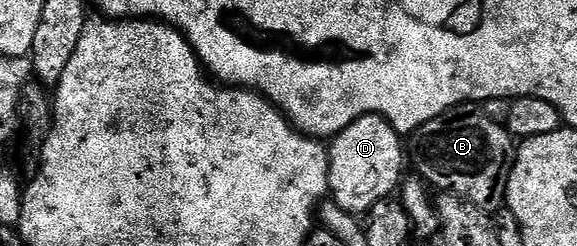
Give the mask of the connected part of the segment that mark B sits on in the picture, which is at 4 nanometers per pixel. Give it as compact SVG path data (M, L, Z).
M470 104L437 115L415 130L409 141L410 164L411 161L415 164L416 171L424 177L420 178L428 186L436 185L436 190L455 194L486 211L504 208L516 152L516 138L512 137L506 124L494 121L482 108Z

